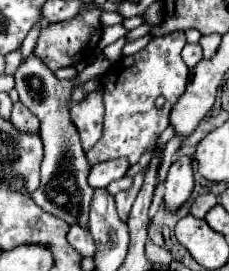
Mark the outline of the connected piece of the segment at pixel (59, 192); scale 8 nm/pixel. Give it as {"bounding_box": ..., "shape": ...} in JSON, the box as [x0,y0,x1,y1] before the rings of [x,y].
{"bounding_box":[16,52,110,228],"shape":[[[32,52],[16,70],[16,90],[20,94],[20,102],[28,106],[38,118],[40,118],[40,136],[44,142],[44,160],[42,160],[42,182],[40,188],[32,194],[32,200],[46,212],[50,212],[56,218],[64,218],[68,224],[80,224],[88,228],[88,210],[92,200],[92,188],[88,186],[86,178],[90,174],[90,164],[84,156],[84,150],[80,146],[80,136],[76,126],[70,120],[68,112],[68,100],[70,90],[76,84],[82,84],[84,80],[98,78],[110,68],[110,62],[106,58],[96,58],[92,64],[88,64],[76,80],[58,80],[40,58]]]}

